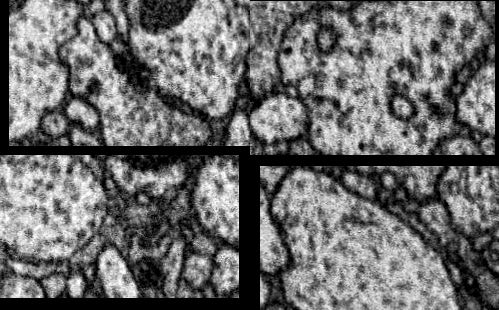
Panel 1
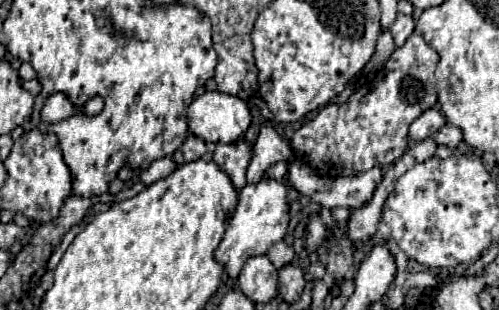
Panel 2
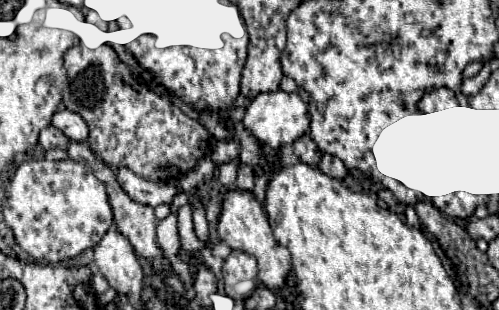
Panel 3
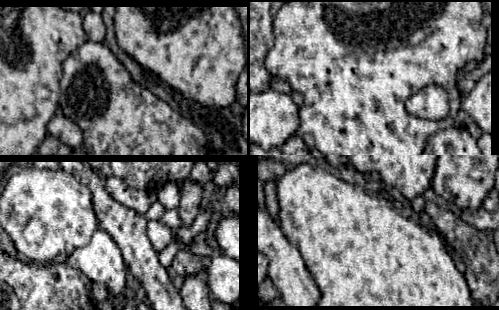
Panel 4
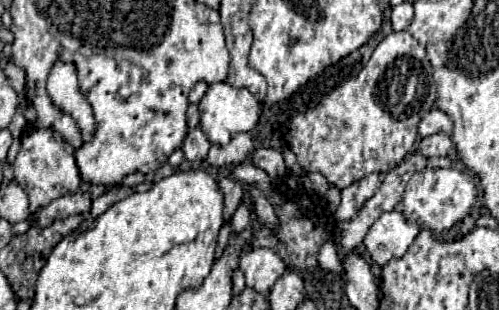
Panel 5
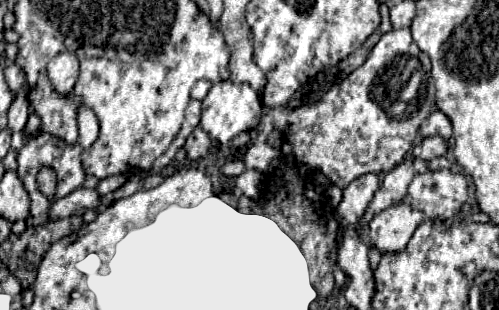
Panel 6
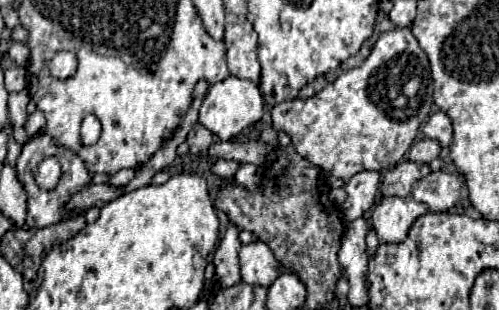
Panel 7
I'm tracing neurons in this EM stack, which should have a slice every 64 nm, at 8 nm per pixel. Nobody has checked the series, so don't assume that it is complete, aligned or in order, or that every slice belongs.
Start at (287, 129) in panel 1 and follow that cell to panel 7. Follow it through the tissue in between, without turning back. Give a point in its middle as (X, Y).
(234, 104)

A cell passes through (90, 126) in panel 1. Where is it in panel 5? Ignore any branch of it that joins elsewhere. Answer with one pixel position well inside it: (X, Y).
(435, 122)

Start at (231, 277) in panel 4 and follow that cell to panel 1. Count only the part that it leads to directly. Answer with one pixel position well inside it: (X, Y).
(230, 270)

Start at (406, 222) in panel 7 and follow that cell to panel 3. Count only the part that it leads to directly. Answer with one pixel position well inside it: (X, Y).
(114, 258)

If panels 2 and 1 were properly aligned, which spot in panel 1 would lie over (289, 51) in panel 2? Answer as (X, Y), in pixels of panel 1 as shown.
(217, 42)

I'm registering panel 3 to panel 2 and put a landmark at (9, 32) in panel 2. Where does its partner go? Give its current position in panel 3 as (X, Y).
(489, 32)

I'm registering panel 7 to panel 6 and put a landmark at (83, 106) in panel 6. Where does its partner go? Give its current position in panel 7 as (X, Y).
(83, 106)

